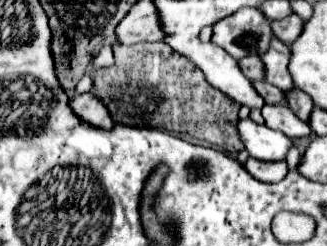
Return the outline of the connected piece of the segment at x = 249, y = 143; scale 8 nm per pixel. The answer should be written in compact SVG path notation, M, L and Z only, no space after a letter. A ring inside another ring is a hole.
M251 119L239 121L239 133L245 149L259 161L283 161L293 147L293 141L281 131L273 131L267 125L257 125Z

